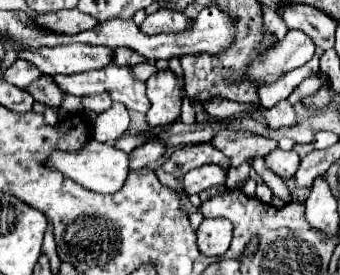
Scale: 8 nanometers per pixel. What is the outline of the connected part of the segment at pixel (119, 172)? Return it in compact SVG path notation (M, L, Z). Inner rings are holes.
M91 138L83 144L81 150L75 150L75 152L63 152L63 150L57 152L55 150L55 152L51 152L49 158L45 160L45 168L61 172L63 176L71 178L73 182L85 186L87 190L101 192L101 194L113 194L123 186L123 182L127 178L129 160L127 160L125 152L115 150L109 142L97 142Z

